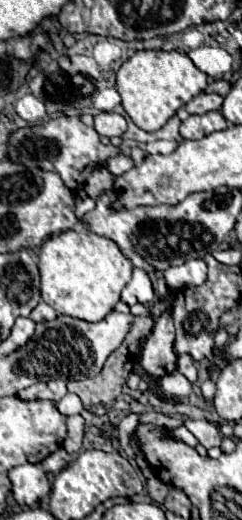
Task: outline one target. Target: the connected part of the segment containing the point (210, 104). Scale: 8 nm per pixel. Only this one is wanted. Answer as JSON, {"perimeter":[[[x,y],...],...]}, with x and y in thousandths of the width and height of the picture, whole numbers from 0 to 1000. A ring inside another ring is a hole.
{"perimeter":[[[826,179],[777,198],[777,217],[843,221],[860,213],[901,213],[917,206],[917,187],[893,179]]]}

